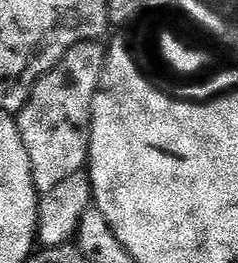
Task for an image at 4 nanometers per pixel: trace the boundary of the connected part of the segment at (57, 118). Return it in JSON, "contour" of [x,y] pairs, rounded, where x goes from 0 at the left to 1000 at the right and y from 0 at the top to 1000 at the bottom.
{"contour":[[[412,156],[370,163],[324,163],[315,179],[294,179],[256,213],[261,228],[231,236],[210,266],[126,335],[126,376],[101,399],[101,414],[71,426],[67,464],[76,471],[76,502],[101,536],[101,567],[118,567],[118,612],[134,627],[134,673],[143,677],[143,711],[164,734],[189,734],[235,719],[235,703],[252,703],[252,688],[286,688],[286,673],[303,673],[324,650],[349,646],[366,631],[378,597],[378,411],[395,399],[395,369],[412,357],[412,335],[437,300],[437,274],[454,255],[454,194],[433,167]]]}

